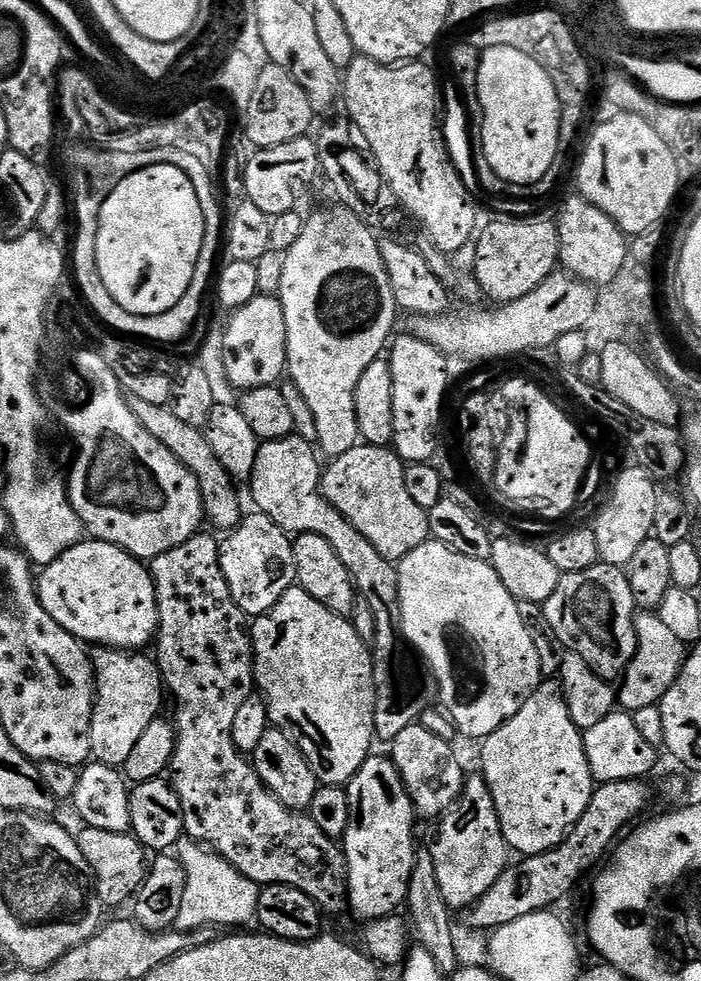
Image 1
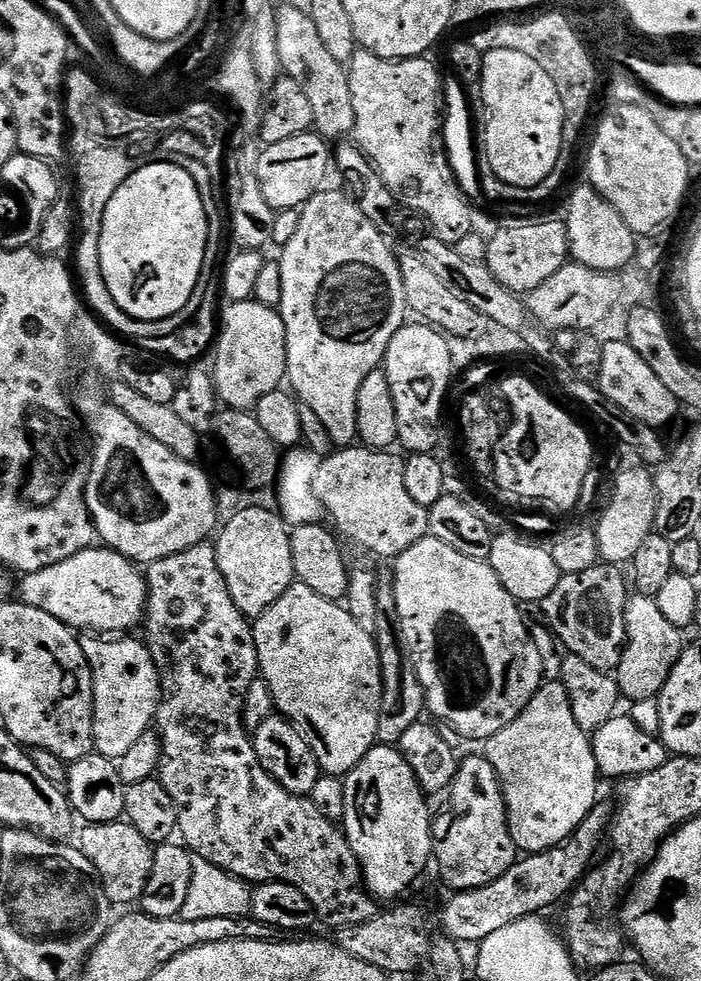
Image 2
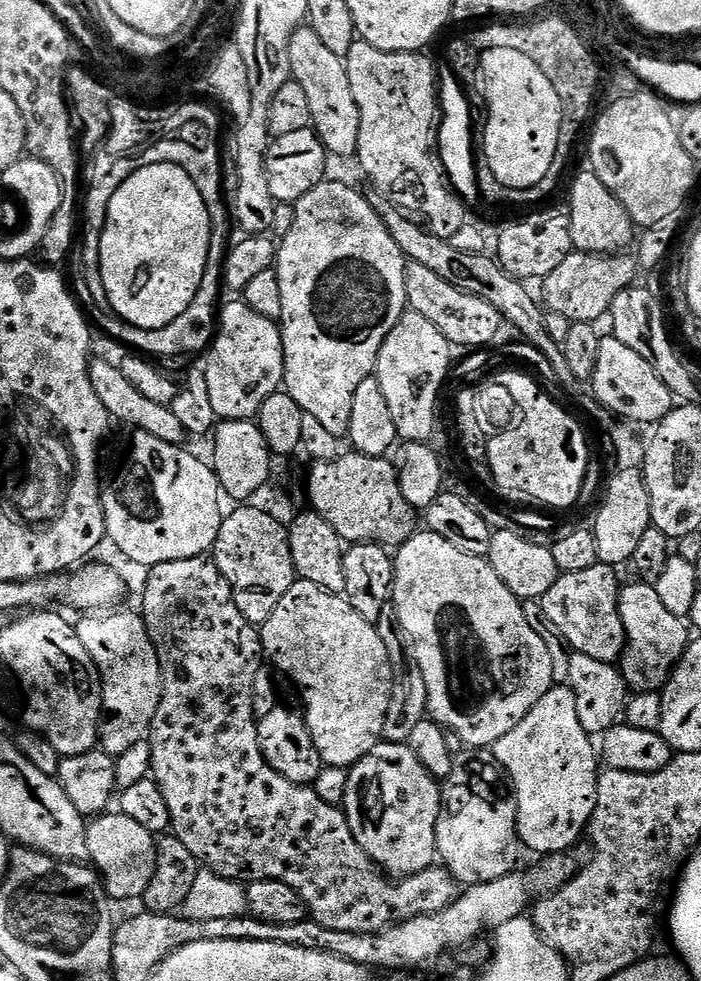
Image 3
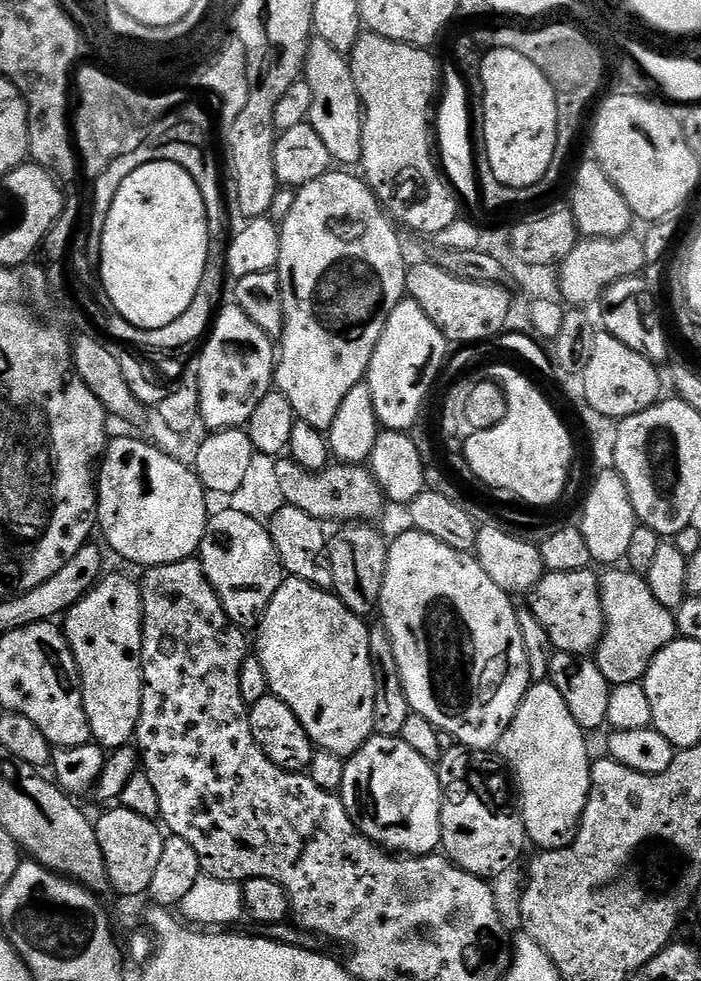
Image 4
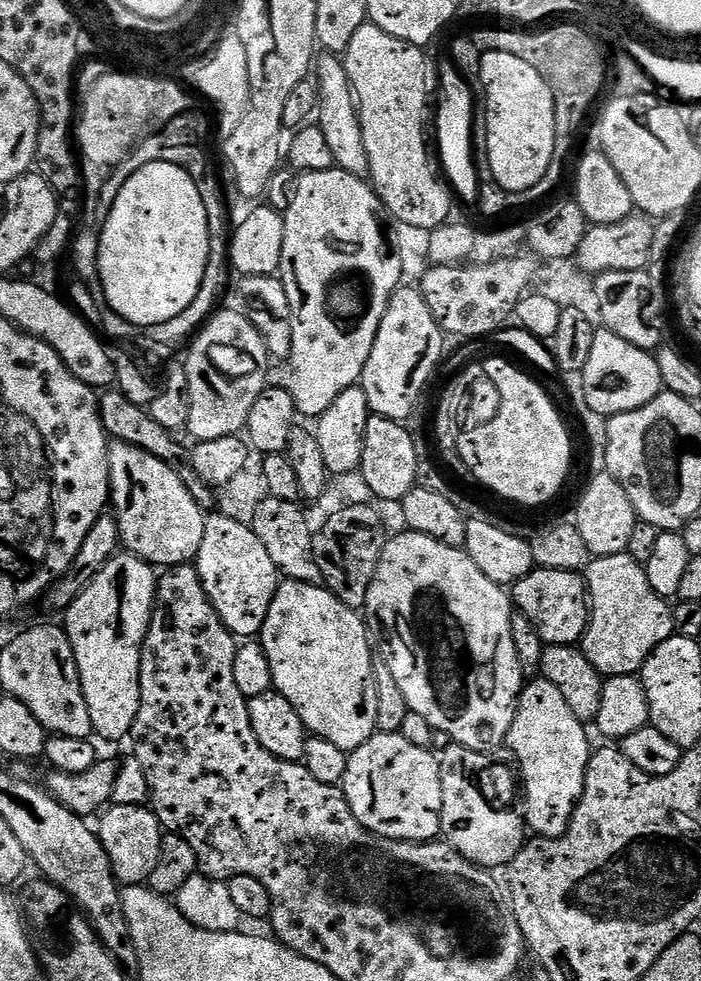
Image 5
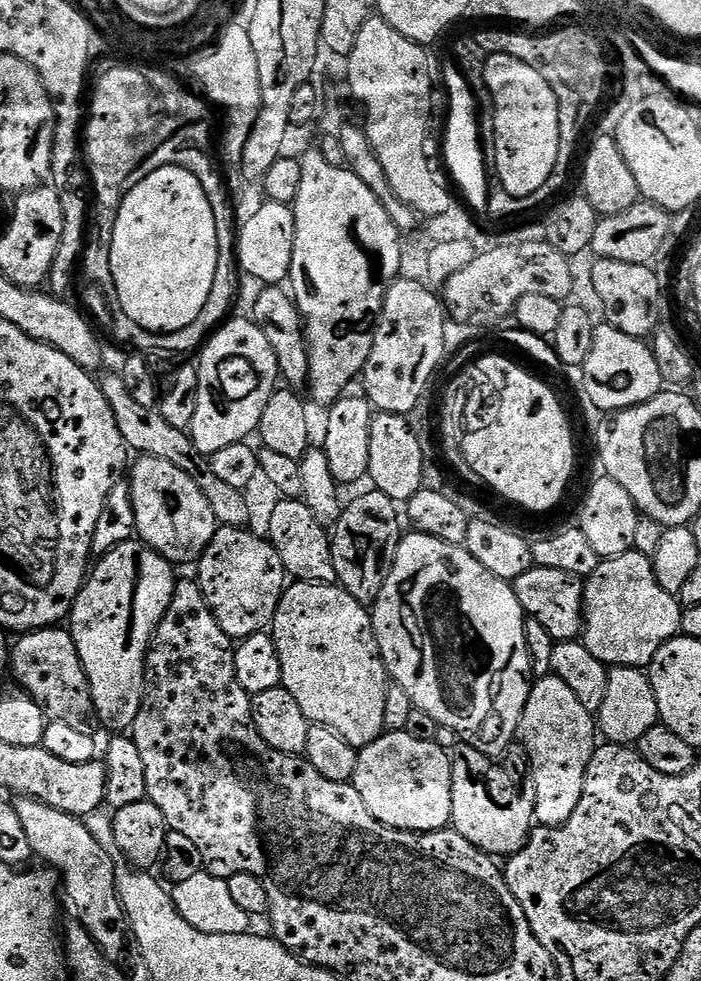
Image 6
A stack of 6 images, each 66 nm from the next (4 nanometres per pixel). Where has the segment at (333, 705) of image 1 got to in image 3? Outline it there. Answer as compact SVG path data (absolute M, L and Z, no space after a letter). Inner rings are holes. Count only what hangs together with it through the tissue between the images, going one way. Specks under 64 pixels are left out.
M298 578L290 590L282 594L282 602L274 606L270 618L259 625L258 631L263 655L272 659L273 666L290 683L301 688L300 696L304 699L302 715L325 765L351 769L363 756L370 754L375 744L381 743L394 685L392 664L388 661L390 653L375 624L362 618L343 595L327 592L314 582Z

